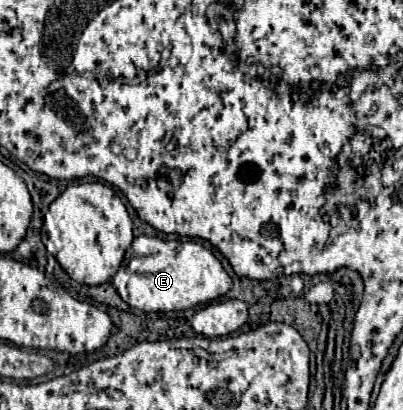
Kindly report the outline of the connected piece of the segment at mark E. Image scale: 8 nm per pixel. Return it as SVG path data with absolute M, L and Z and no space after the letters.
M135 236L127 262L115 272L111 284L131 308L143 312L171 312L187 310L197 304L211 302L231 288L231 278L223 270L221 262L195 240L163 240L157 236Z

